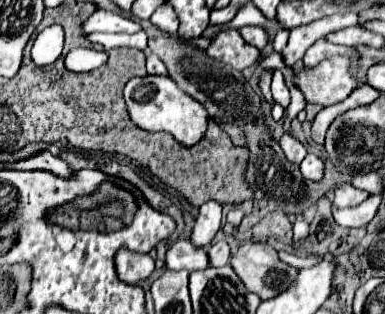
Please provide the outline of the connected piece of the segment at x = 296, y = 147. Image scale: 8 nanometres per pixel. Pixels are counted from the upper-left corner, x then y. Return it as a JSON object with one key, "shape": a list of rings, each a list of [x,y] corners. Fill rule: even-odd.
{"shape":[[[283,133],[279,143],[281,143],[283,151],[285,151],[285,157],[289,157],[289,161],[293,161],[293,163],[301,163],[303,157],[307,155],[307,149],[303,147],[303,143],[297,141],[291,133]]]}

